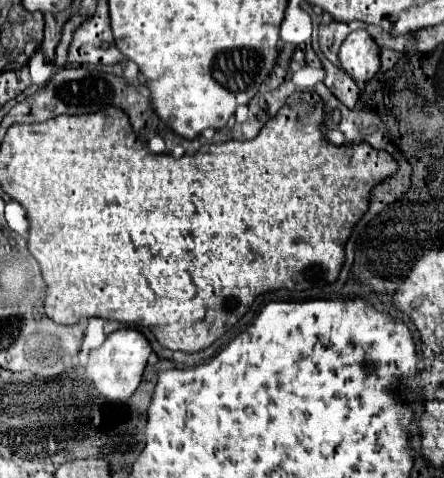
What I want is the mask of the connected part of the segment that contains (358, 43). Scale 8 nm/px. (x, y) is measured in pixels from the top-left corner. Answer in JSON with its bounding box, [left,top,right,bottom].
[338,29,380,83]

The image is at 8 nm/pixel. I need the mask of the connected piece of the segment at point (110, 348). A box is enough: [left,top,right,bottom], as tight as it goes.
[86,327,152,401]

